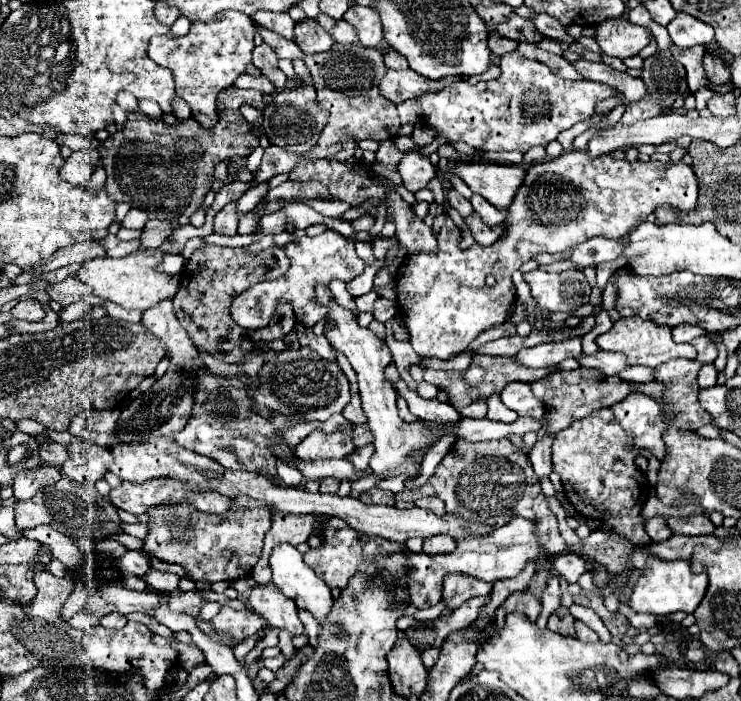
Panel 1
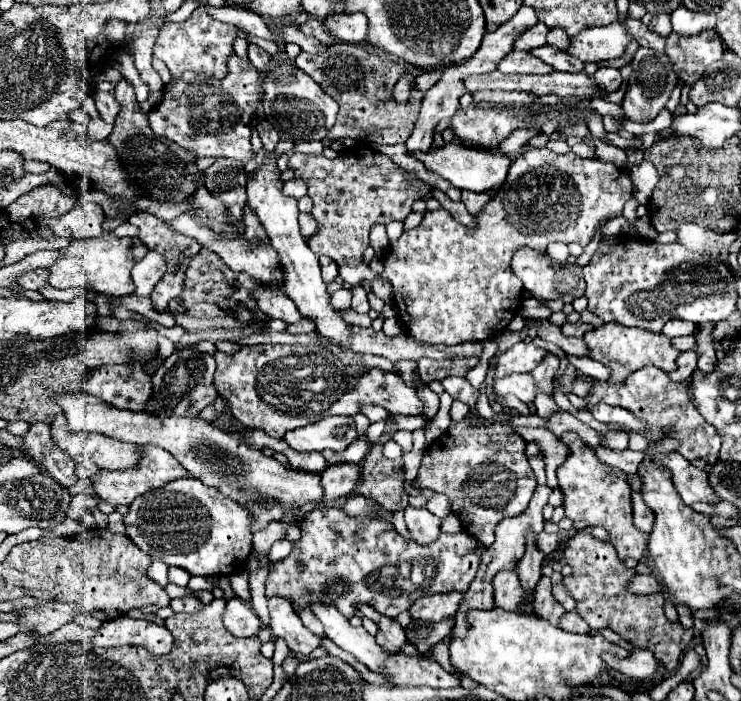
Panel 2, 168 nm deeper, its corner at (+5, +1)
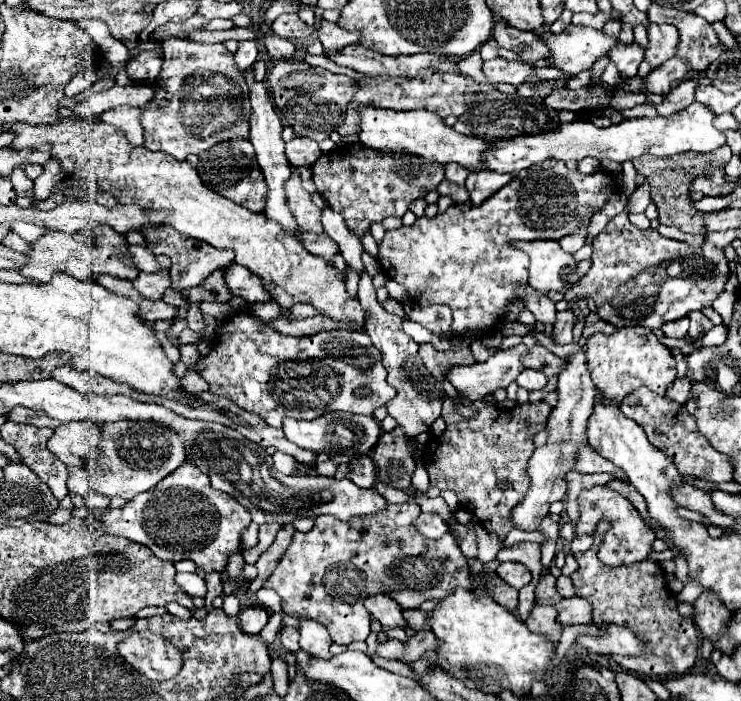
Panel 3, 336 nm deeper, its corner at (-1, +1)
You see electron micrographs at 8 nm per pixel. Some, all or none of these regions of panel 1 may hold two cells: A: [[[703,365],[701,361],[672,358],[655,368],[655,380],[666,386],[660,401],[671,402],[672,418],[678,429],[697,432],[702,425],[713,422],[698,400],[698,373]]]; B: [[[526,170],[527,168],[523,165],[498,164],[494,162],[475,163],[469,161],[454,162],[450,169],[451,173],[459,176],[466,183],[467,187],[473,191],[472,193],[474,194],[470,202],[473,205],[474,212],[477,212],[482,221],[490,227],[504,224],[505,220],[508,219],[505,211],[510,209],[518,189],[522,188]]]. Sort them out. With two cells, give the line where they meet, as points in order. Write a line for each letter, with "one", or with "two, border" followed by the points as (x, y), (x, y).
A: one
B: two, border (474, 194), (479, 194), (496, 208), (503, 208), (505, 210)

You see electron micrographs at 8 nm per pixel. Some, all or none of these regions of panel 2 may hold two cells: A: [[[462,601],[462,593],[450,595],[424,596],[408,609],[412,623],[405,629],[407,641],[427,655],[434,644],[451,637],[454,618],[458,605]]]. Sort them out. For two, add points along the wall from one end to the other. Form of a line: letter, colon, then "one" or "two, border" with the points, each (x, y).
A: two, border (452, 617), (446, 617), (432, 623), (418, 620), (412, 621)

